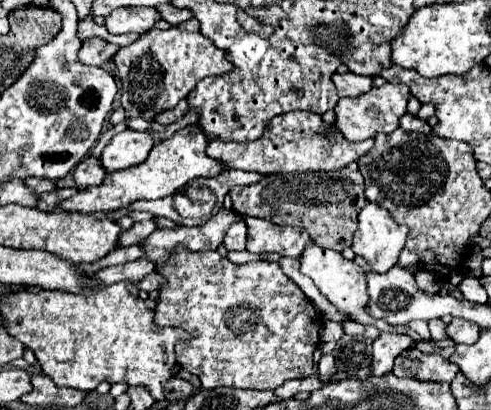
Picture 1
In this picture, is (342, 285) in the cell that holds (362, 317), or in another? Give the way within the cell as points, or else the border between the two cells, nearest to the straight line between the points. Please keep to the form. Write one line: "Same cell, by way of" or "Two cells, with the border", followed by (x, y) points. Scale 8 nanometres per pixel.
Same cell, by way of (352, 301)

